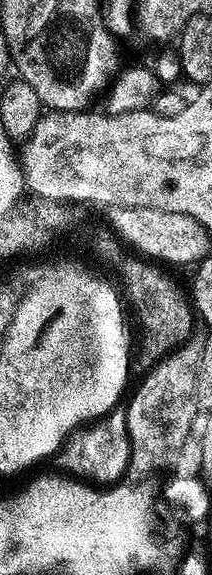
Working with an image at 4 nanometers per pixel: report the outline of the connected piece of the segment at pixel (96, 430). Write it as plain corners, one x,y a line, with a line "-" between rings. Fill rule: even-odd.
114,408
92,424
82,425
80,429
70,434
61,443
55,461
62,475
74,480
96,484
101,488
120,483
117,481
120,478
124,479
129,469
129,436
124,409

